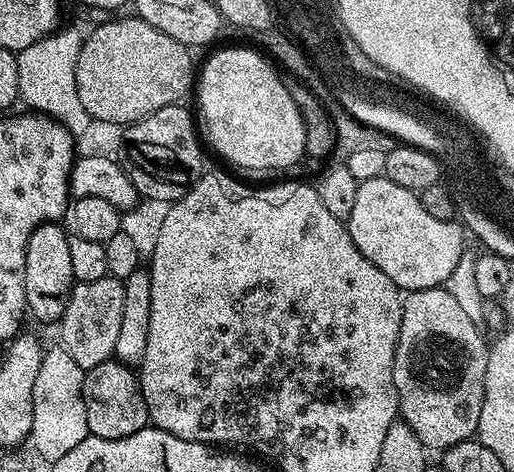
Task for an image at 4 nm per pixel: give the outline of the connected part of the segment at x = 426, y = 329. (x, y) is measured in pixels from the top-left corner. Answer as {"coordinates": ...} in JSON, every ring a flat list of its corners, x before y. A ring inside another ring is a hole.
{"coordinates":[[448,287,414,289,404,297,394,385,400,400,399,416,422,439,425,450,443,451,477,436,489,348,475,319]]}

